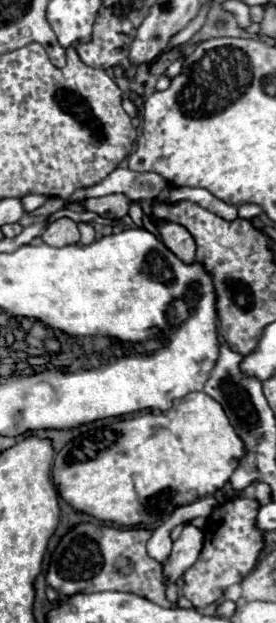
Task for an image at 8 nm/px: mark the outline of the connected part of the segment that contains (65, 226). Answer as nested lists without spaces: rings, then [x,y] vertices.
[[[61,218],[57,222],[53,222],[45,234],[41,236],[45,244],[49,246],[55,246],[55,248],[63,248],[63,246],[69,246],[69,244],[77,244],[79,242],[79,228],[73,220],[69,218]]]

